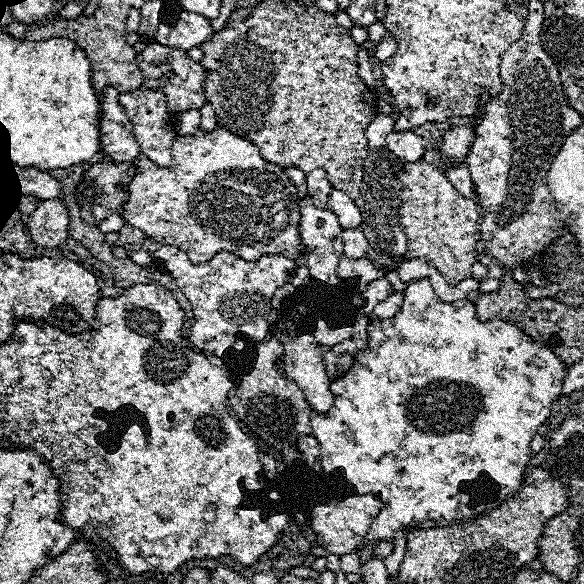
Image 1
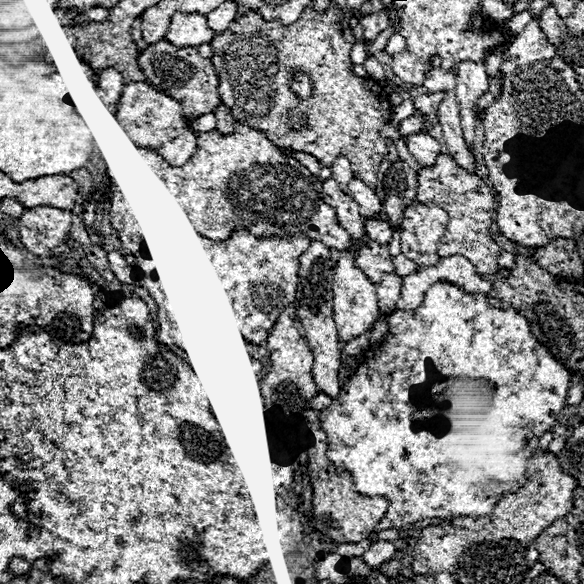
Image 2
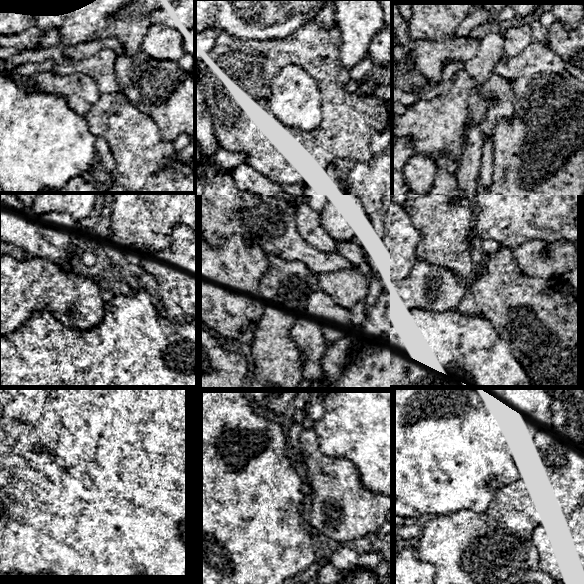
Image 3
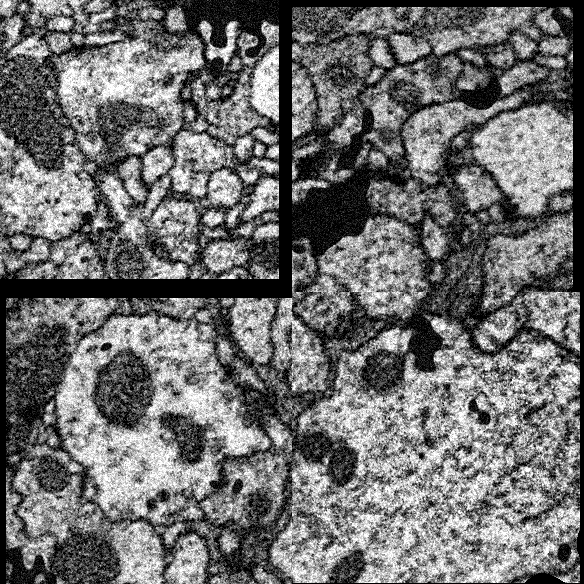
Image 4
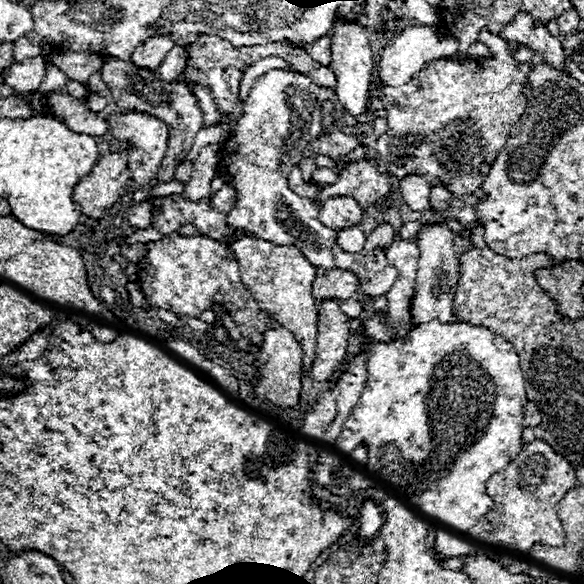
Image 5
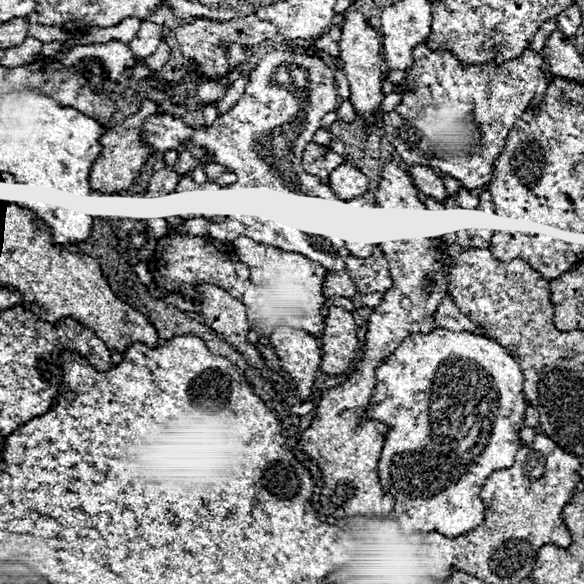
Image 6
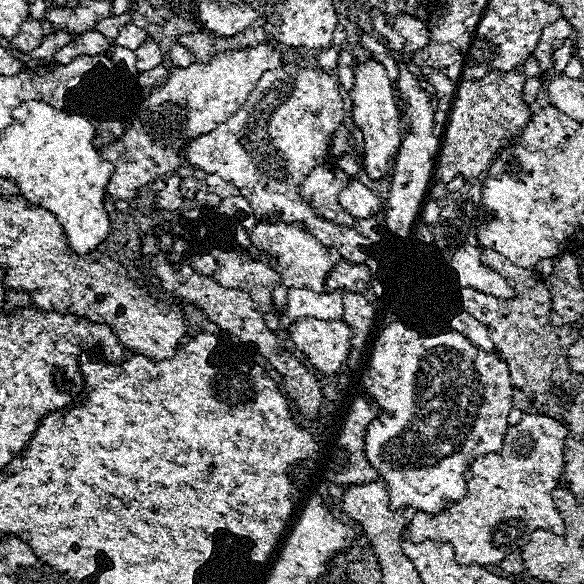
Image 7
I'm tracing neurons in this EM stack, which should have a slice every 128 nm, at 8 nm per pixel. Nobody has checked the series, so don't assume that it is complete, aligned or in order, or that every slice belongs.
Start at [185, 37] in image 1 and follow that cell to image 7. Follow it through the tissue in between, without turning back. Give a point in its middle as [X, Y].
[150, 56]

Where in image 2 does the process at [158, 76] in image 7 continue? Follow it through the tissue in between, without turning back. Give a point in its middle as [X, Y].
[219, 20]

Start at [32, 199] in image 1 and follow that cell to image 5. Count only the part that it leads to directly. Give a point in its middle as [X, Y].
[0, 207]

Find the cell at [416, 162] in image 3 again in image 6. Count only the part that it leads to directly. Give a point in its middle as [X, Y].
[426, 179]

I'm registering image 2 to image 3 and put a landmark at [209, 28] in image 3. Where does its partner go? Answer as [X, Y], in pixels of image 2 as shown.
[219, 17]

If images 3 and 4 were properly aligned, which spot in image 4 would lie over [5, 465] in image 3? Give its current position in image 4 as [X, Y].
[557, 476]

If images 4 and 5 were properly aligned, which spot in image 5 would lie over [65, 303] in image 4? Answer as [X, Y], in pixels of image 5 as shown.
[522, 301]

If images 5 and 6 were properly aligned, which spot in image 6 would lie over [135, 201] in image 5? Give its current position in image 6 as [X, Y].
[141, 178]

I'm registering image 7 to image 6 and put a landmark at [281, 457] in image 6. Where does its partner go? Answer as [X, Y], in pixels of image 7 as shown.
[301, 453]

